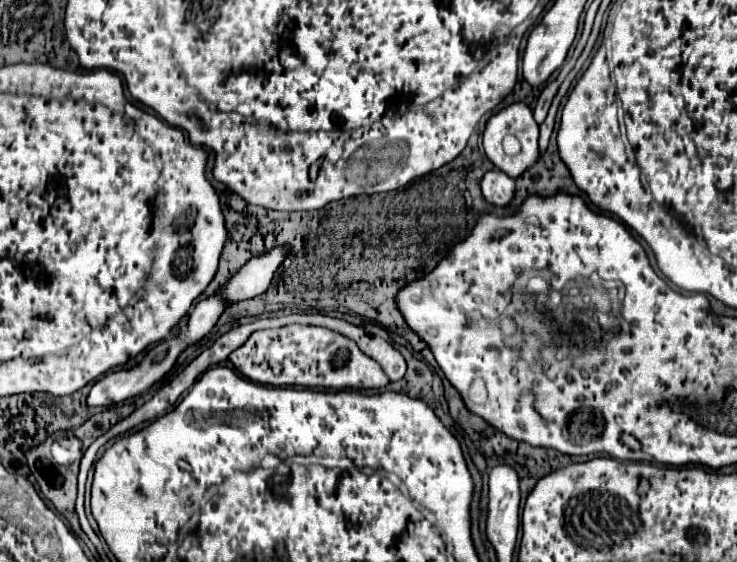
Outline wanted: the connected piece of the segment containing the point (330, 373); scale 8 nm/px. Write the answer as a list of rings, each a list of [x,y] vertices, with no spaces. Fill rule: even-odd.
[[[290,324],[272,330],[256,330],[242,348],[230,354],[232,364],[252,382],[270,386],[306,386],[324,390],[384,388],[390,380],[378,362],[370,360],[358,344],[344,334],[322,326]]]

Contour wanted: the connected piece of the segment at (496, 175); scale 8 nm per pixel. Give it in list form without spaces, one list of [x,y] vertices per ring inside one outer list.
[[[492,170],[482,178],[482,196],[494,206],[508,206],[514,200],[516,184],[500,170]]]

